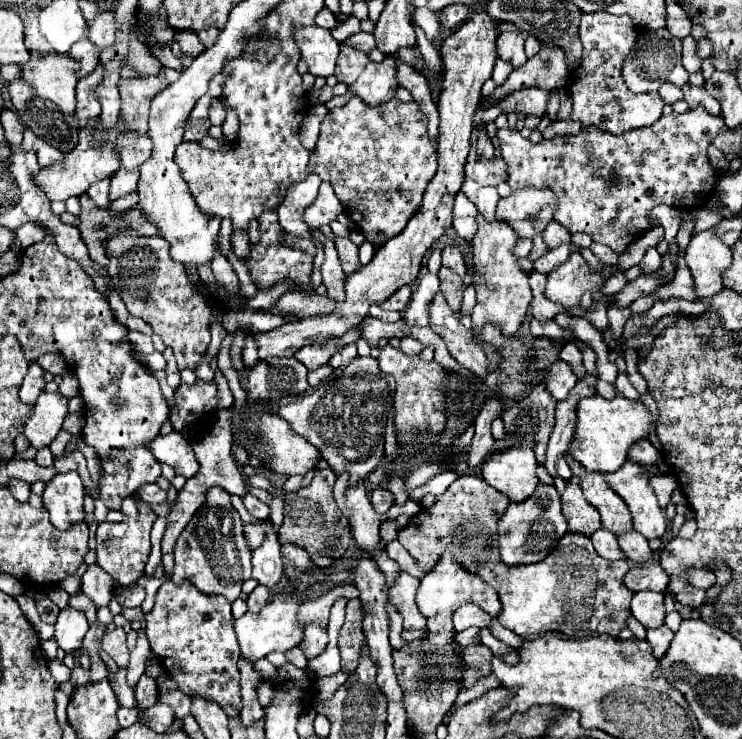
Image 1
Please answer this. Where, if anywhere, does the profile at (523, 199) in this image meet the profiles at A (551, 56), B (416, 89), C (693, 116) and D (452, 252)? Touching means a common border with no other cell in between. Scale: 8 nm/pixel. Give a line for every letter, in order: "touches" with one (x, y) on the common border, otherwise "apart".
A: apart
B: apart
C: touches (541, 188)
D: apart

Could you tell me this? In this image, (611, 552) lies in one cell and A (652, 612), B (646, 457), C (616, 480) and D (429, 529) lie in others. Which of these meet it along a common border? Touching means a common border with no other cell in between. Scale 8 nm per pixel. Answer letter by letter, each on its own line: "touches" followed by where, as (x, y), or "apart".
A: apart
B: apart
C: apart
D: touches (612, 560)

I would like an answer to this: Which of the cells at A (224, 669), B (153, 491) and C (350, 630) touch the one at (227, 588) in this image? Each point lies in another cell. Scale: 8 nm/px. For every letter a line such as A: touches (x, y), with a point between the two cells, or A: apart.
A: touches (199, 589)
B: apart
C: apart

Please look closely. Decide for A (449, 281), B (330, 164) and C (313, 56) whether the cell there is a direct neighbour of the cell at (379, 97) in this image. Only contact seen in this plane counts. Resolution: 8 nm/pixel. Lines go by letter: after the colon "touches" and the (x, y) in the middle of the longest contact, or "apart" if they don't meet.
A: apart
B: touches (370, 103)
C: apart

